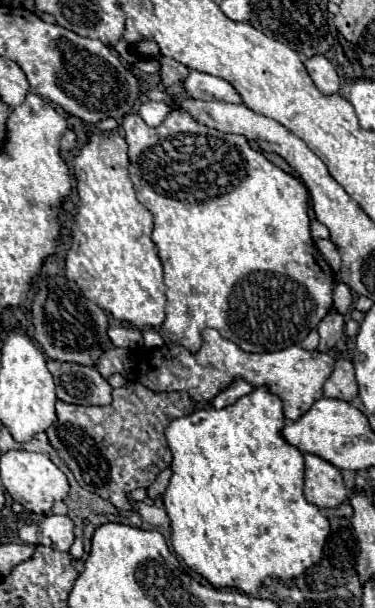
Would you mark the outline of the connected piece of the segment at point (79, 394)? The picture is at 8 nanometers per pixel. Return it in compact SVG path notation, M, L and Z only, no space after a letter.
M48 360L48 368L54 376L56 396L60 400L82 406L106 406L112 402L112 388L96 368L58 360Z

